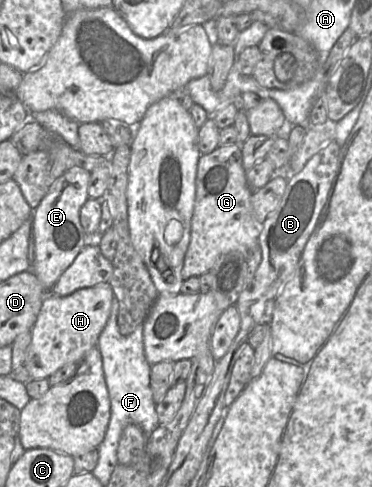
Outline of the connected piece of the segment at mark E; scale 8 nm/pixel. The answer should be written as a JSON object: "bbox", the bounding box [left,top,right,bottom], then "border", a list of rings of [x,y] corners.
{"bbox":[30,169,99,291],"border":[[[85,169],[66,170],[52,183],[39,205],[32,210],[30,271],[35,274],[46,291],[52,289],[85,245],[99,246],[99,239],[86,235],[80,223],[80,209],[89,199],[89,178],[90,172]]]}

